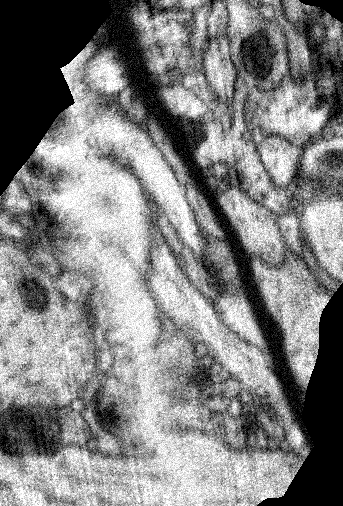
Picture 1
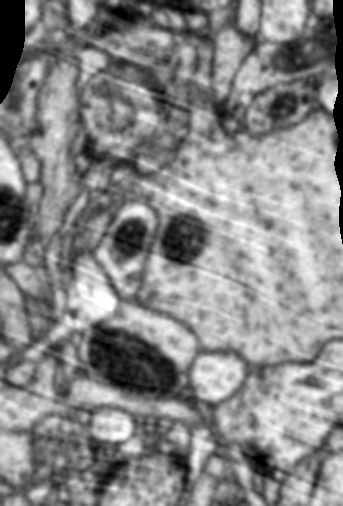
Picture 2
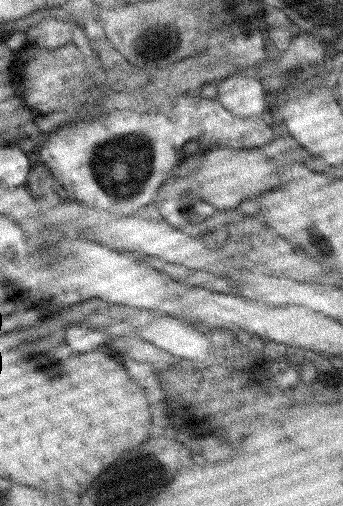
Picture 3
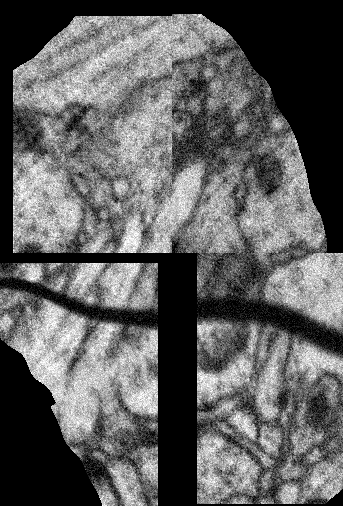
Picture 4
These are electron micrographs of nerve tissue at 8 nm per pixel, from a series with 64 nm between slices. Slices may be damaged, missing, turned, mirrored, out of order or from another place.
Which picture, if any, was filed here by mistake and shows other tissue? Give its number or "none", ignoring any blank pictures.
2

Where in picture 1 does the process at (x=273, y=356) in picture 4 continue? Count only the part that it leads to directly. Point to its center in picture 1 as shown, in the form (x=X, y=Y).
(x=223, y=73)

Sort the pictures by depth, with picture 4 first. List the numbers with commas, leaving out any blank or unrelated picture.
4, 1, 3

